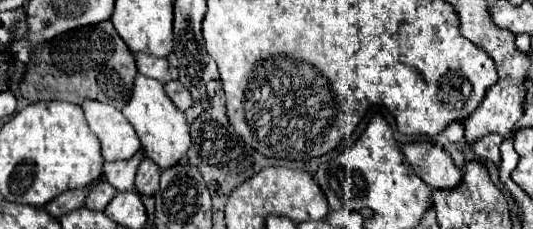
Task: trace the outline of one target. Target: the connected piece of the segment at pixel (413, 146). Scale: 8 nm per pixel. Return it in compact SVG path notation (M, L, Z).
M417 141L407 143L401 149L413 171L433 189L453 189L461 183L463 173L453 165L449 153L441 147L427 141Z

